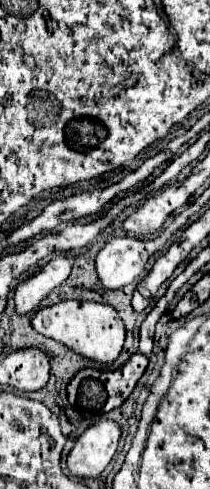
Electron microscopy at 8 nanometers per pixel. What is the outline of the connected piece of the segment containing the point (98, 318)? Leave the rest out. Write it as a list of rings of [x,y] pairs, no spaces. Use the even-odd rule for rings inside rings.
[[[60,301],[48,309],[40,309],[34,315],[32,325],[44,337],[50,337],[62,343],[64,347],[78,353],[80,357],[86,357],[104,365],[114,363],[118,359],[126,339],[126,329],[116,309],[110,305],[90,303],[90,301]]]

